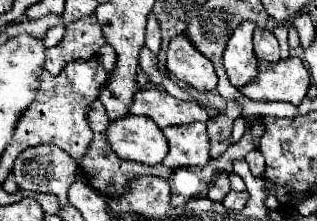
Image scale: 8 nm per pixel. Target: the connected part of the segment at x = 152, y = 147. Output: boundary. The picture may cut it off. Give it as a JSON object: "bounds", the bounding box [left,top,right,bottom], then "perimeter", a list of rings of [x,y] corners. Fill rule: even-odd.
{"bounds":[107,114,167,166],"perimeter":[[[127,114],[125,118],[113,120],[107,130],[107,140],[109,140],[111,148],[119,154],[119,158],[141,162],[147,166],[155,166],[155,164],[163,162],[163,158],[167,156],[167,140],[165,140],[161,128],[157,128],[157,124],[147,116]]]}

